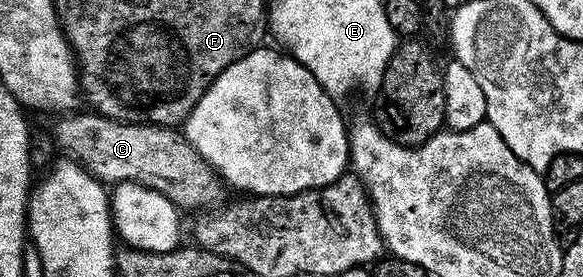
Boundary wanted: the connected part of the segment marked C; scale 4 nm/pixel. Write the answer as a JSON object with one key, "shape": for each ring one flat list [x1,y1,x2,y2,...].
{"shape":[[87,112,81,113,80,116,60,115,55,128,53,127,53,139,68,157,79,161,89,174,102,181,104,185,114,186,132,180,135,184,143,184,146,188,157,190,165,198,169,198,169,202,179,210,210,210,224,203,224,181,219,173,205,162,205,158,197,154,197,150,187,141,182,131,162,124,121,124,118,120,110,120,108,116]]}

